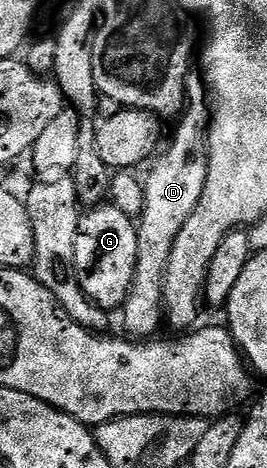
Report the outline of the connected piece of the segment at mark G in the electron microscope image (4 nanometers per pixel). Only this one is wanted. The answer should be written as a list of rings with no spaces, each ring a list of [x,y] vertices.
[[[110,203],[88,208],[80,216],[77,227],[77,244],[73,247],[77,262],[77,279],[83,288],[83,294],[95,302],[104,311],[118,310],[131,290],[135,264],[137,263],[137,225],[125,211],[117,211],[117,207]]]

